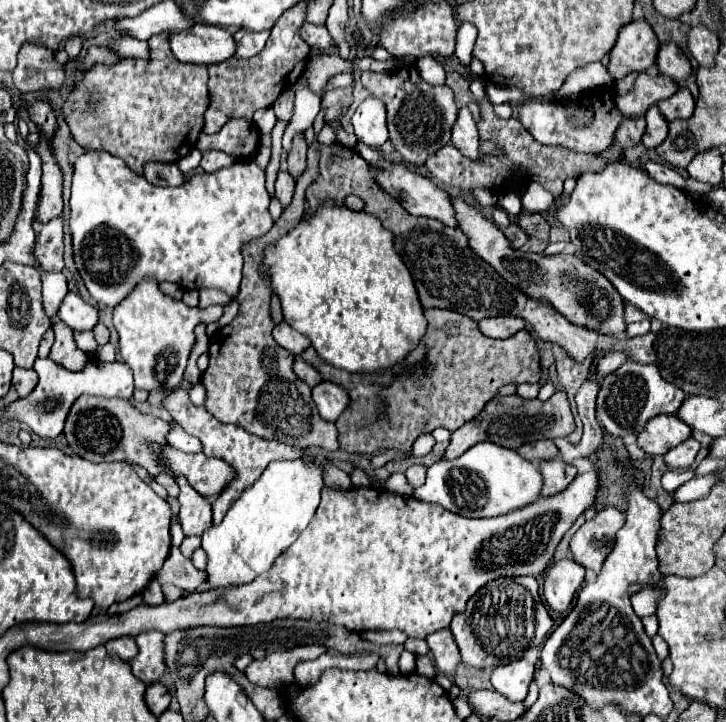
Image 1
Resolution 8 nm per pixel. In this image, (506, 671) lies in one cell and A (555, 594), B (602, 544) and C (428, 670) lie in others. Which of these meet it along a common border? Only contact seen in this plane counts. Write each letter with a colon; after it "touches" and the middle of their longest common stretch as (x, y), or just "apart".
A: apart
B: apart
C: apart

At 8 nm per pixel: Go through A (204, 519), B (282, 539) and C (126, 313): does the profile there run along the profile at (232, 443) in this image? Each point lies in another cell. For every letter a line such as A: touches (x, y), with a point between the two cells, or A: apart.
A: touches (211, 514)
B: touches (253, 484)
C: touches (171, 391)

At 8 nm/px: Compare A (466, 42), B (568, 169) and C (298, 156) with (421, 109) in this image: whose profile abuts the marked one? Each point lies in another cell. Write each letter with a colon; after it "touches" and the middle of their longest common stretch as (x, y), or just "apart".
A: apart
B: touches (435, 152)
C: apart

